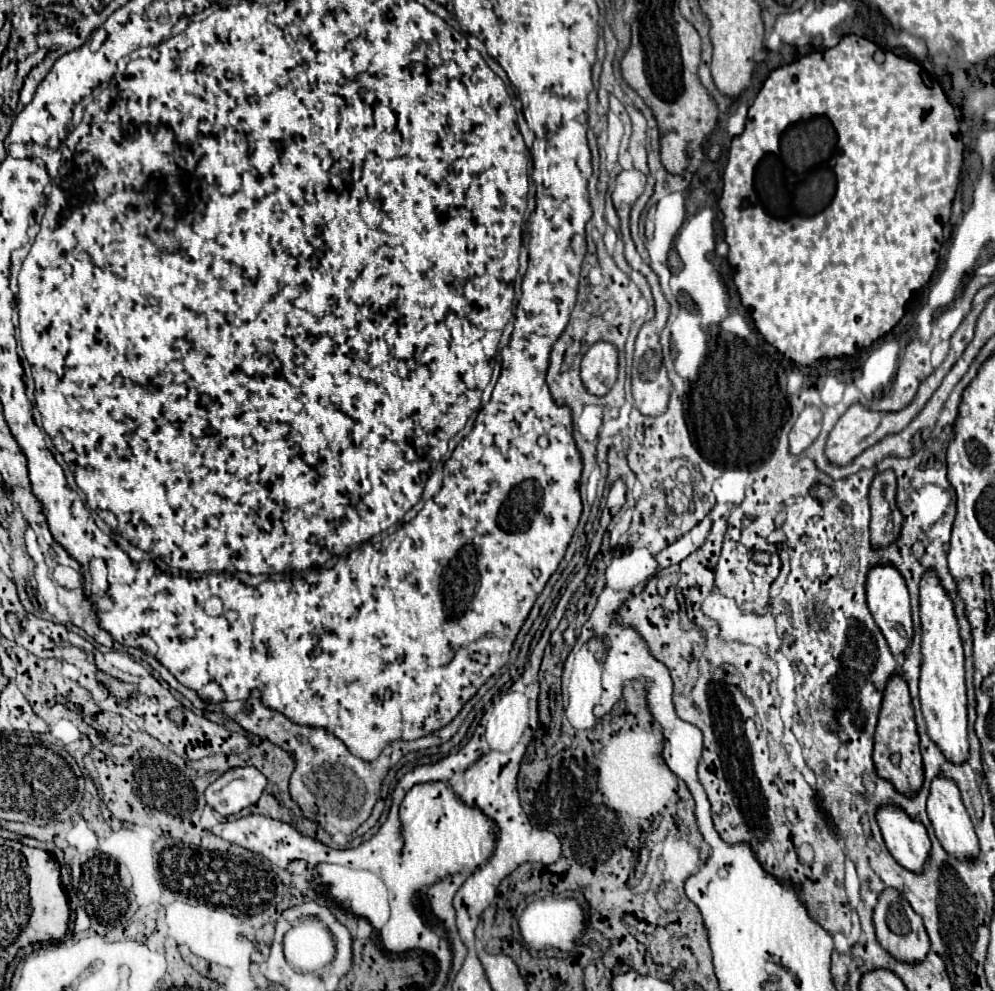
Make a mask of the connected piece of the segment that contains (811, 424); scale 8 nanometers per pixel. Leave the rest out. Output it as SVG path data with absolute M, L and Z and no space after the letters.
M806 407L798 421L794 423L788 439L790 439L790 453L792 455L802 455L804 449L810 447L810 443L818 437L820 433L820 423L822 423L822 413L818 407Z

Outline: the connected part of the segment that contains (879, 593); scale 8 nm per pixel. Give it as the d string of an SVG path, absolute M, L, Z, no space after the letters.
M878 565L878 567L870 569L868 581L866 581L866 595L868 595L870 613L876 621L876 625L880 627L890 653L894 657L904 655L910 647L914 629L912 629L912 617L910 617L910 595L908 595L902 575L892 565Z

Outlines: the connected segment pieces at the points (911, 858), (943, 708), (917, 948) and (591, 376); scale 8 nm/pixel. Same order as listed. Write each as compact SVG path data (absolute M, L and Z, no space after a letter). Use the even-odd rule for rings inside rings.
M898 805L882 807L878 811L878 825L890 855L904 869L922 873L930 857L930 839L924 825L912 821Z
M928 571L920 581L920 619L922 619L922 673L920 705L928 737L940 747L944 757L954 765L968 761L970 743L966 731L966 687L964 687L964 651L948 593L940 587L938 577Z
M886 889L878 905L874 909L874 925L880 945L898 961L904 963L916 963L924 961L930 949L930 939L924 929L924 923L918 913L910 907L908 901L904 901L894 889ZM900 903L900 933L892 931L888 925L888 909L890 905Z
M600 341L592 345L582 357L580 377L590 395L606 395L616 383L618 375L618 351L614 345Z

